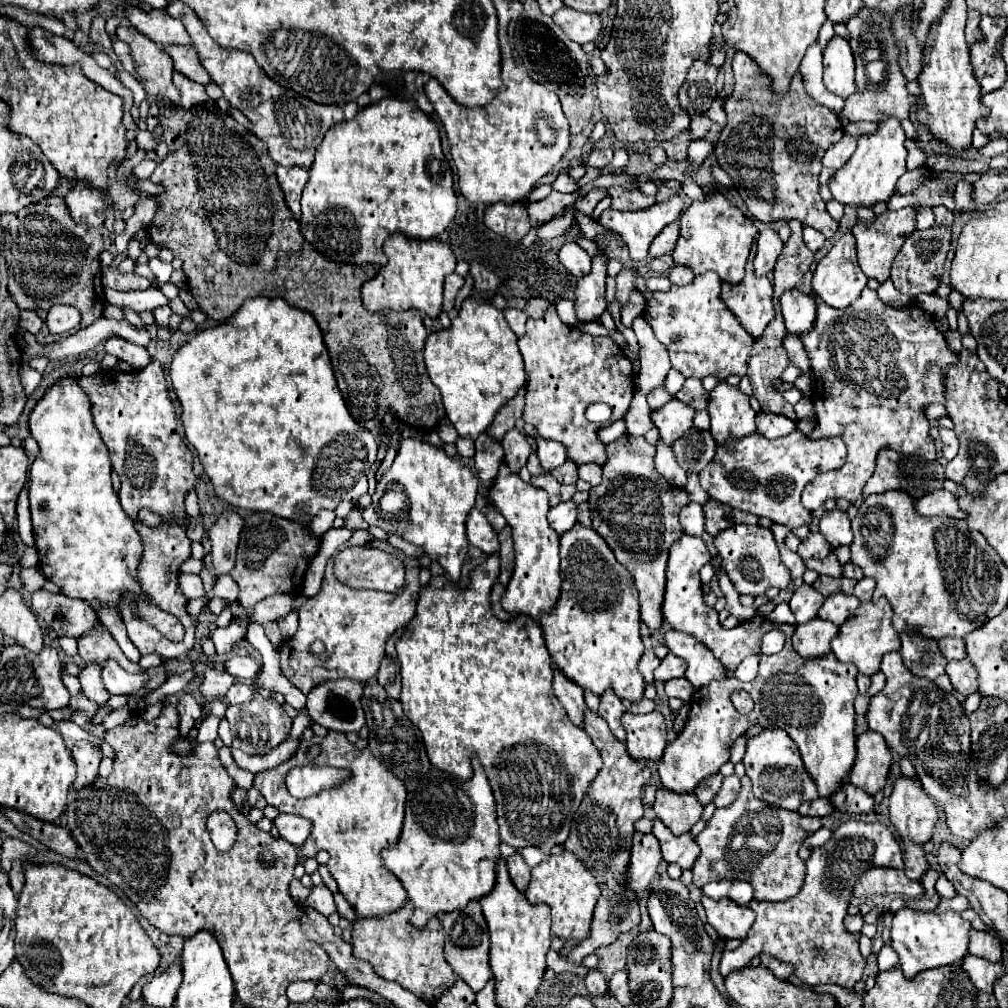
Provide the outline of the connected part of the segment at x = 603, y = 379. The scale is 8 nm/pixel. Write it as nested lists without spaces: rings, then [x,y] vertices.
[[[553,305],[545,313],[545,317],[541,317],[541,319],[527,319],[527,331],[519,339],[519,349],[521,349],[523,361],[525,361],[525,369],[527,369],[529,377],[531,377],[529,379],[529,389],[527,389],[527,395],[525,395],[525,411],[523,411],[525,423],[529,423],[529,425],[533,425],[537,429],[537,437],[553,439],[553,441],[563,443],[567,447],[569,459],[577,467],[587,465],[587,463],[605,465],[605,461],[607,461],[605,443],[601,443],[601,439],[597,435],[599,429],[603,427],[603,423],[587,421],[585,409],[591,403],[605,401],[611,407],[611,411],[613,411],[605,425],[613,423],[615,419],[623,419],[625,417],[625,413],[629,409],[629,403],[631,403],[631,397],[633,397],[633,377],[630,375],[632,374],[630,360],[623,355],[623,351],[609,337],[593,337],[593,335],[583,333],[577,327],[567,327],[559,319],[559,315],[557,315]]]

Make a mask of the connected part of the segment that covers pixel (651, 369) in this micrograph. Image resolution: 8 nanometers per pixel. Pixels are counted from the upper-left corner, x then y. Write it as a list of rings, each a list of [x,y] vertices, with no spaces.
[[[637,317],[633,321],[633,329],[635,329],[639,345],[641,345],[641,353],[639,353],[641,355],[641,359],[639,359],[641,361],[641,373],[643,373],[643,377],[651,379],[651,385],[655,389],[655,387],[663,385],[665,375],[671,369],[667,349],[665,349],[665,345],[661,345],[653,337],[653,331],[643,317]]]

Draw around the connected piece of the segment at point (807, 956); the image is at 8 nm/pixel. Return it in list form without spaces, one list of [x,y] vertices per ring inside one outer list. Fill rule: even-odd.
[[[849,819],[841,823],[829,843],[811,851],[809,859],[805,861],[805,883],[795,897],[779,903],[757,899],[749,903],[757,919],[743,943],[735,951],[723,953],[719,973],[725,977],[727,973],[749,965],[755,955],[769,953],[781,961],[791,963],[795,967],[795,975],[809,987],[837,983],[853,989],[853,985],[863,977],[865,959],[859,953],[861,933],[849,933],[843,919],[847,917],[855,881],[863,871],[875,865],[897,869],[903,867],[903,853],[891,829],[879,821],[867,823]],[[817,949],[825,949],[825,953],[817,953]]]

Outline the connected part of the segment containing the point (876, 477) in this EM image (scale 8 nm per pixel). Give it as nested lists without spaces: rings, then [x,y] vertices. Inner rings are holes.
[[[881,449],[881,453],[877,453],[875,473],[867,481],[867,485],[863,489],[863,497],[871,495],[871,493],[885,493],[889,489],[901,489],[901,491],[907,491],[911,497],[919,499],[931,491],[941,489],[943,479],[945,479],[945,471],[939,461],[925,461],[923,457],[913,457],[913,455],[905,457],[903,453],[897,453],[893,449]]]

